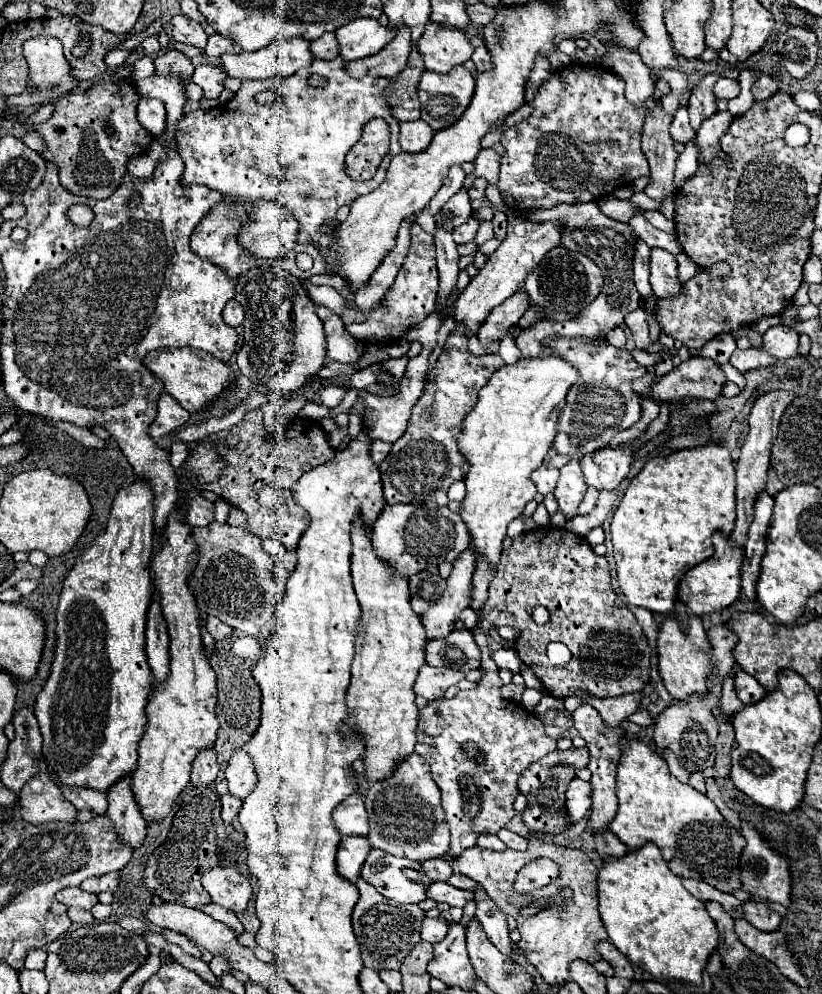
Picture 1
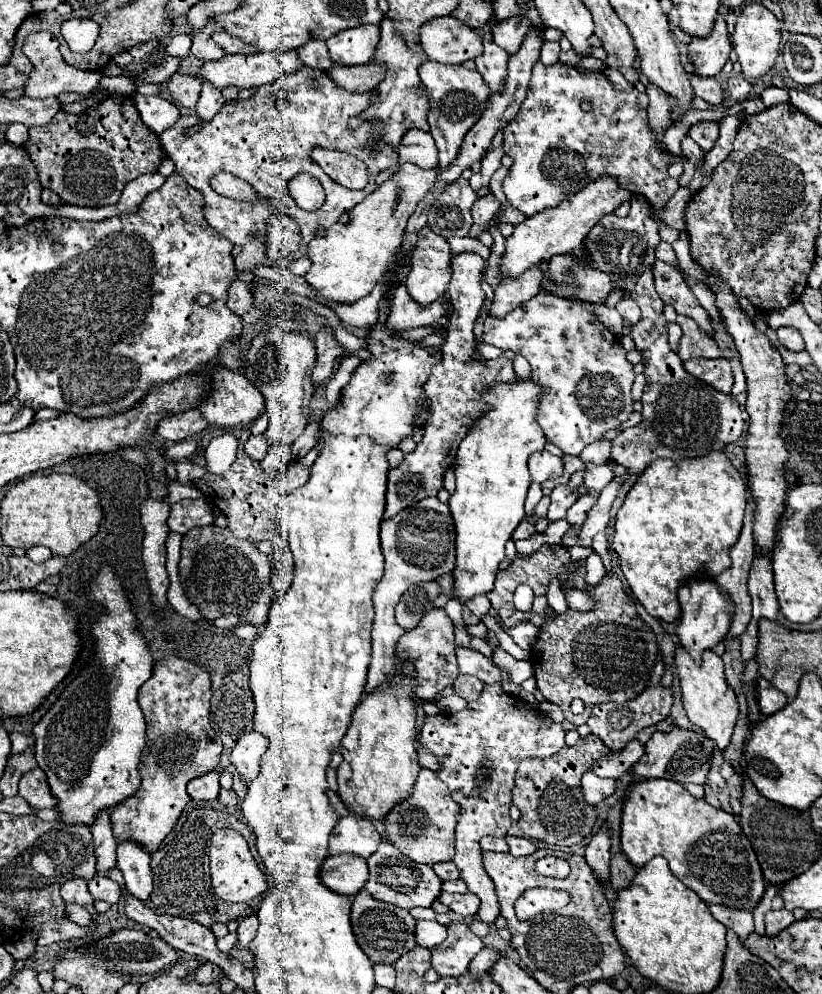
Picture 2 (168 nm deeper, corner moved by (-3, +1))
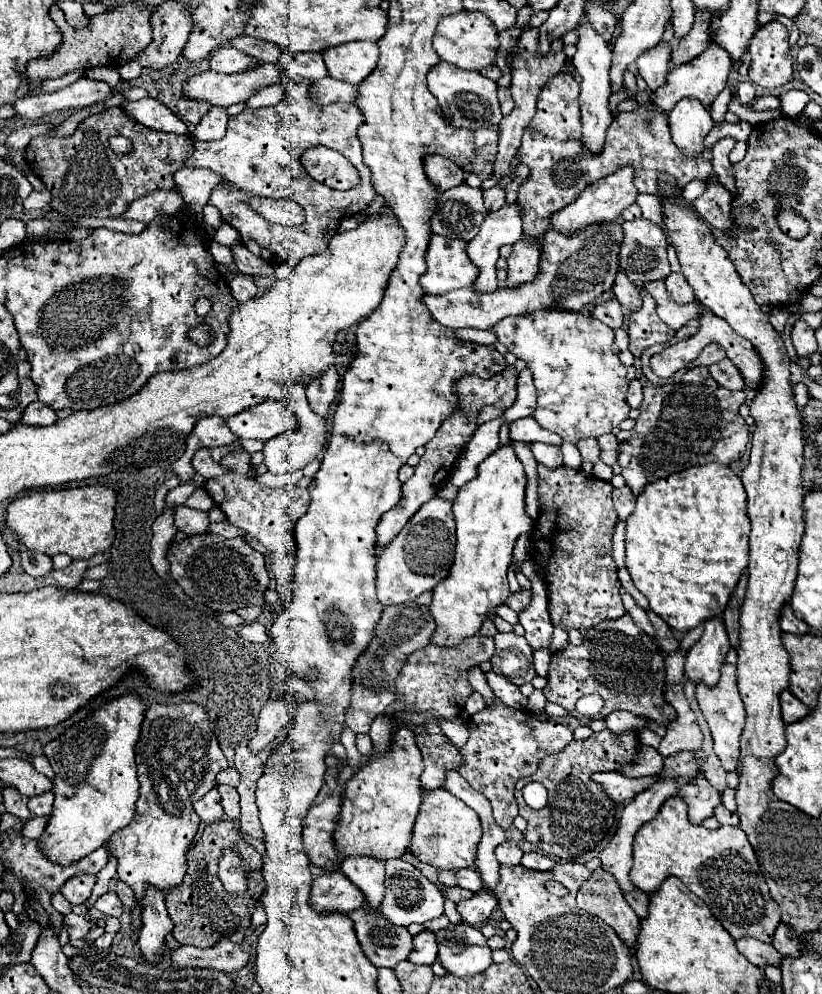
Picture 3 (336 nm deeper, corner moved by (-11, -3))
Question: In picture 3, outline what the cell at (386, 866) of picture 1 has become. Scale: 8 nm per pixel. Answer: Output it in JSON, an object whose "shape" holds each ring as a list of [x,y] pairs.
{"shape":[[[391,859],[385,863],[385,899],[381,903],[381,915],[389,919],[389,923],[399,927],[409,927],[411,923],[423,925],[425,921],[437,919],[443,915],[443,895],[435,883],[431,883],[417,867],[403,859]]]}

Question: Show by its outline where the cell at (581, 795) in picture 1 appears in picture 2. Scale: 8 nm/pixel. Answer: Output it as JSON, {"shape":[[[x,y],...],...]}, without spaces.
{"shape":[[[585,773],[581,779],[581,793],[589,805],[597,805],[601,799],[613,795],[615,779],[601,779],[595,773]]]}

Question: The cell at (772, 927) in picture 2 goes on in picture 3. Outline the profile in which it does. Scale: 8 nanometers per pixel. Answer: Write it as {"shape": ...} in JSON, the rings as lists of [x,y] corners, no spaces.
{"shape":[[[783,923],[777,927],[775,937],[773,937],[773,947],[783,955],[783,957],[797,957],[799,955],[799,945],[795,943],[795,939],[791,937],[789,927],[785,927]]]}

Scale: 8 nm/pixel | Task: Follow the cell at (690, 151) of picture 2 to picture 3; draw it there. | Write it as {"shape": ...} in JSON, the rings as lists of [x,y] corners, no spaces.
{"shape":[[[721,183],[707,185],[707,191],[693,201],[699,215],[719,231],[731,231],[733,229],[733,213],[731,213],[731,195],[725,191]]]}

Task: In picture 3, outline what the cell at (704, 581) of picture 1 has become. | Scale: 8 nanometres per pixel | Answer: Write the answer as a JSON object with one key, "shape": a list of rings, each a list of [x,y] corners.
{"shape":[[[721,617],[709,619],[705,623],[703,637],[687,653],[685,677],[693,683],[715,687],[719,683],[719,669],[725,663],[729,649],[731,643]]]}

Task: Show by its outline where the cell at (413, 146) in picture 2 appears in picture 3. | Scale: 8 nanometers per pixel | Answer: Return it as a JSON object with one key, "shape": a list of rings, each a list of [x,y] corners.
{"shape":[[[439,155],[425,157],[425,171],[431,183],[435,183],[441,191],[447,191],[465,183],[465,173],[453,161]]]}

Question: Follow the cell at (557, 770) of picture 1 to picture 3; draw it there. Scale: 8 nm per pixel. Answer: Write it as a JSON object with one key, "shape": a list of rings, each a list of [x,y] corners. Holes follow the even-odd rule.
{"shape":[[[603,729],[601,733],[593,733],[589,739],[573,739],[573,743],[569,743],[559,753],[541,759],[537,773],[517,781],[515,785],[519,815],[527,819],[525,839],[543,853],[557,859],[575,859],[587,851],[593,851],[613,827],[617,819],[617,805],[607,799],[599,783],[591,781],[591,775],[617,771],[623,765],[633,763],[639,755],[639,747],[641,743],[635,731],[627,731],[625,735],[613,735],[613,731]],[[531,781],[541,783],[549,791],[549,803],[541,811],[529,809],[521,797],[523,787]]]}

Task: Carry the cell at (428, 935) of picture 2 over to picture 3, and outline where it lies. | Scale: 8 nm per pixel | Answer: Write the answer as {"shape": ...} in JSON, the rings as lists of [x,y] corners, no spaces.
{"shape":[[[423,931],[413,937],[413,951],[409,961],[415,965],[431,965],[437,959],[437,941],[431,931]]]}

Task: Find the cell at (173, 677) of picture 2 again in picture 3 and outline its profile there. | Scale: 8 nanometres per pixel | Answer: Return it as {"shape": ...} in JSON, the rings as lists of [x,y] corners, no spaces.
{"shape":[[[181,703],[181,705],[153,705],[147,709],[141,735],[135,745],[135,761],[137,761],[137,779],[139,779],[139,799],[135,803],[135,817],[127,827],[113,833],[113,837],[107,841],[109,853],[117,859],[117,879],[121,879],[125,885],[129,885],[135,893],[137,905],[131,909],[133,917],[133,929],[141,929],[141,911],[143,911],[143,899],[147,887],[157,887],[167,895],[171,889],[179,887],[183,883],[187,861],[185,853],[191,845],[191,839],[195,837],[199,829],[199,815],[193,811],[193,803],[201,799],[207,791],[215,787],[215,775],[223,769],[227,769],[227,759],[223,751],[219,749],[217,739],[211,739],[213,731],[209,727],[207,711],[201,705],[195,703]]]}

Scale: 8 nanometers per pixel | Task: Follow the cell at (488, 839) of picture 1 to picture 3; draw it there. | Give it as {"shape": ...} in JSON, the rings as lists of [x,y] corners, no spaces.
{"shape":[[[513,841],[501,843],[501,845],[497,847],[497,851],[495,851],[495,857],[497,857],[497,861],[499,861],[501,865],[519,865],[521,855],[523,855],[523,851],[521,851],[519,845],[513,843]]]}

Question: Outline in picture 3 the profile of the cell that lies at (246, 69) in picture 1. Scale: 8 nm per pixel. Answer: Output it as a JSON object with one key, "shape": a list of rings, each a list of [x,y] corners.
{"shape":[[[261,63],[235,75],[221,75],[209,69],[185,81],[183,97],[191,101],[207,101],[217,107],[229,107],[233,103],[245,103],[259,89],[277,83],[279,75],[281,67],[275,63]]]}

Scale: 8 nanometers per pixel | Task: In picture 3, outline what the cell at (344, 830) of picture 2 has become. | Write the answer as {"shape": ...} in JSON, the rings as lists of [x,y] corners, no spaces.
{"shape":[[[349,857],[343,861],[341,871],[365,895],[367,907],[371,911],[379,911],[383,899],[383,881],[385,881],[383,863],[373,857],[353,857],[353,859]]]}

